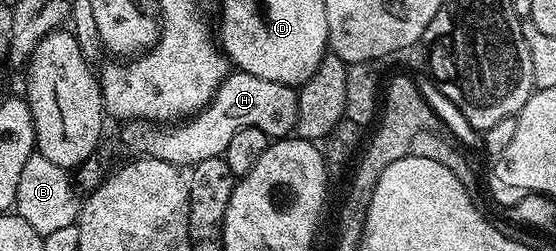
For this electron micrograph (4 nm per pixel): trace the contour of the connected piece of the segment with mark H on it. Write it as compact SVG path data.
M238 69L228 73L217 93L193 117L188 117L171 126L146 121L127 121L122 124L119 139L123 147L135 157L160 159L180 169L190 169L209 157L226 156L229 137L242 127L261 129L272 140L290 136L295 129L299 112L299 92L294 87L265 81Z

